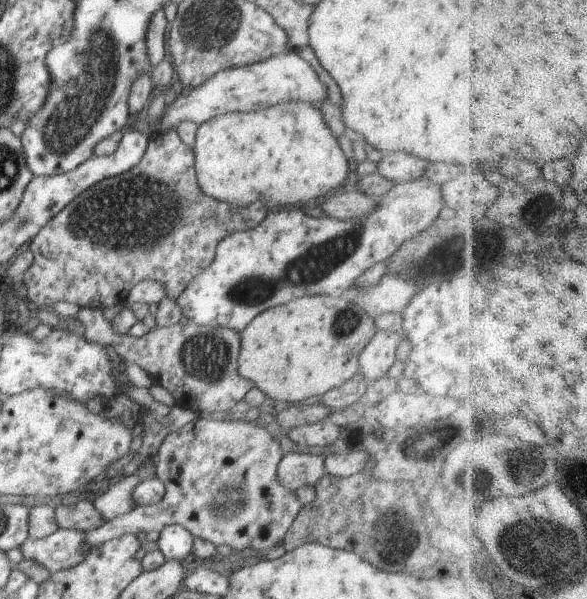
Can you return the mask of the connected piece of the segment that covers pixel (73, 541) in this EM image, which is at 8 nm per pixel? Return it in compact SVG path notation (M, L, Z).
M60 529L44 539L28 538L19 548L26 559L40 563L50 571L64 571L78 565L90 553L86 532L80 529Z

